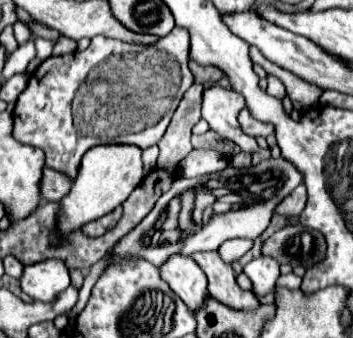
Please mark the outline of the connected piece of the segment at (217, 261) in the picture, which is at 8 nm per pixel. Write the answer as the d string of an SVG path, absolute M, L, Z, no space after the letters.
M195 252L191 258L205 272L209 280L207 290L211 296L215 296L215 300L219 300L221 304L227 304L229 308L239 308L239 310L249 310L259 306L259 300L255 298L255 294L239 288L233 266L223 262L219 252Z

